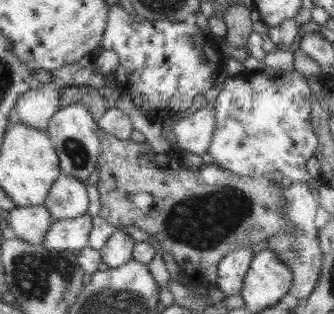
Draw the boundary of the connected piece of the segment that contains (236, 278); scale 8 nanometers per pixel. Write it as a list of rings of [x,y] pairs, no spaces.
[[[252,246],[242,247],[226,254],[217,268],[217,284],[214,287],[224,292],[226,297],[241,294],[243,278],[254,258]]]

